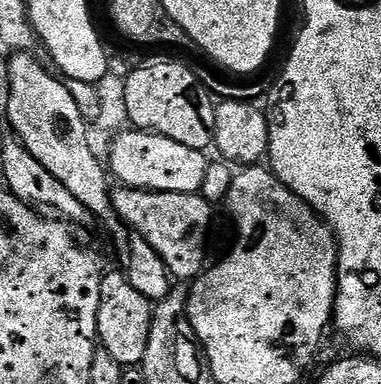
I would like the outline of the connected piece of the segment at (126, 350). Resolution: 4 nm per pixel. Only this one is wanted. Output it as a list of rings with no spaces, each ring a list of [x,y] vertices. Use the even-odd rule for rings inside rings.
[[[123,271],[112,272],[103,277],[100,282],[100,305],[98,306],[98,326],[96,334],[103,351],[114,358],[121,366],[140,366],[144,363],[146,346],[150,342],[150,326],[152,325],[152,313],[154,311],[153,301],[143,297],[142,294],[134,290],[127,275]]]

